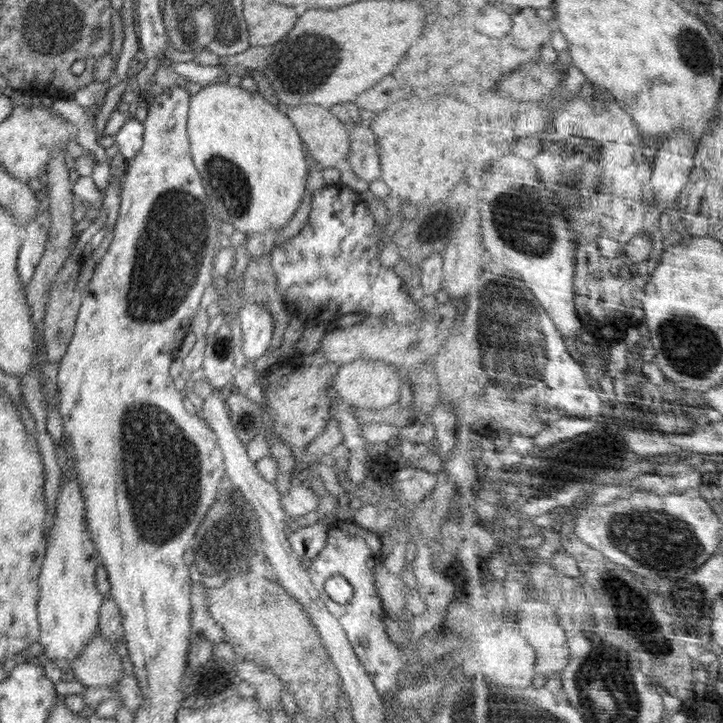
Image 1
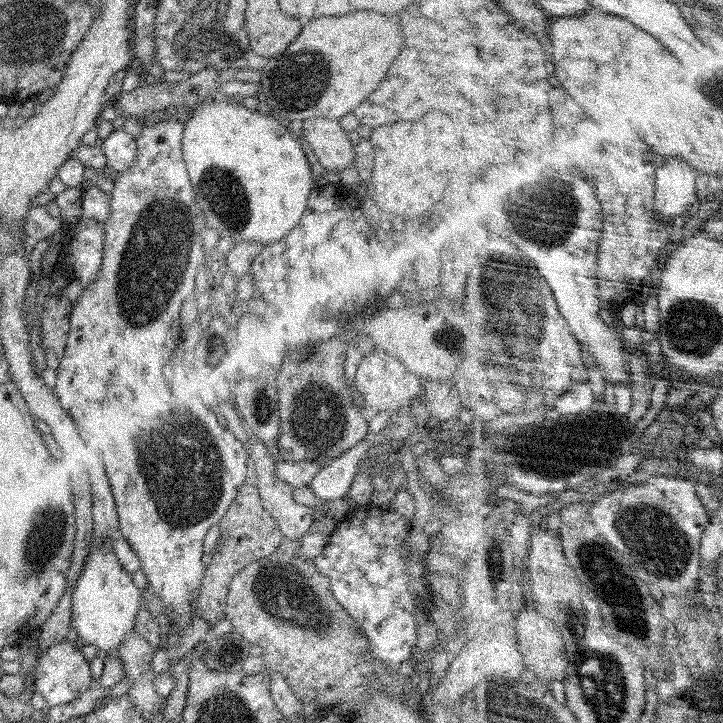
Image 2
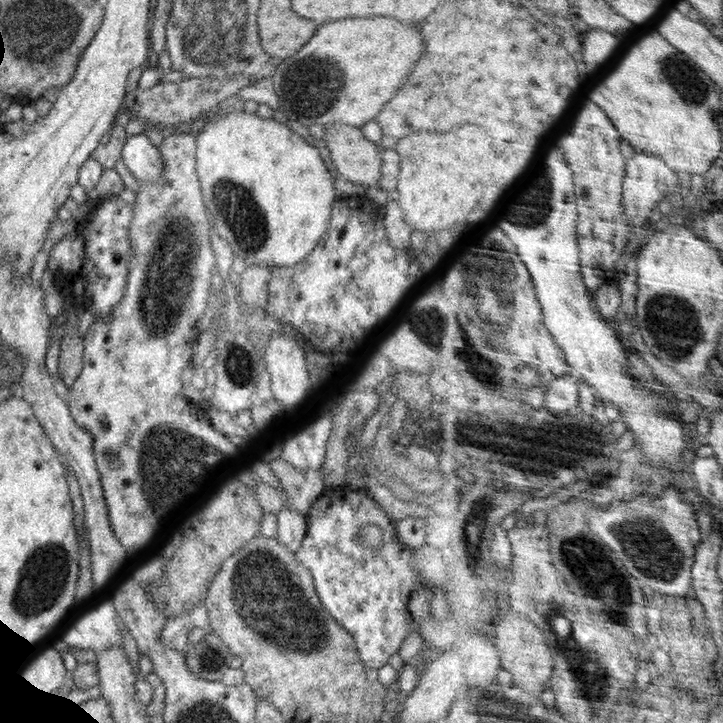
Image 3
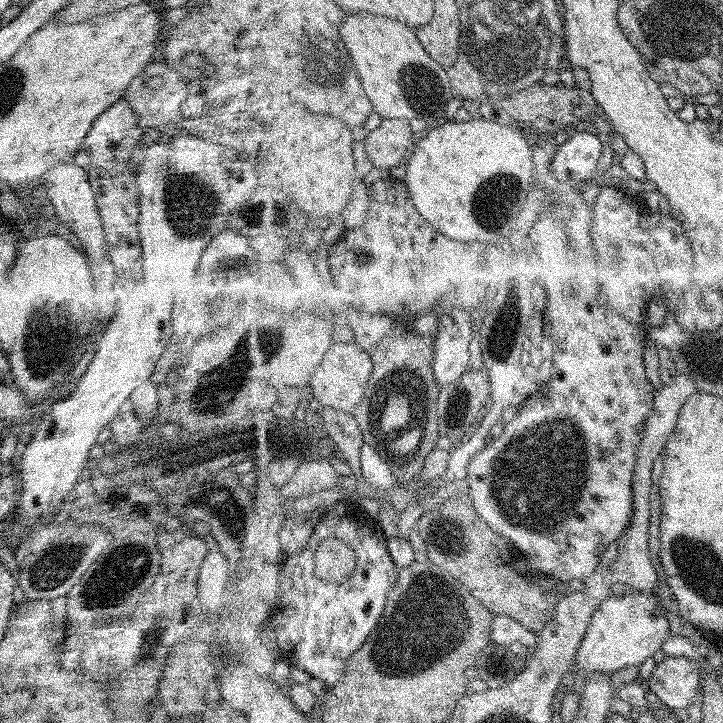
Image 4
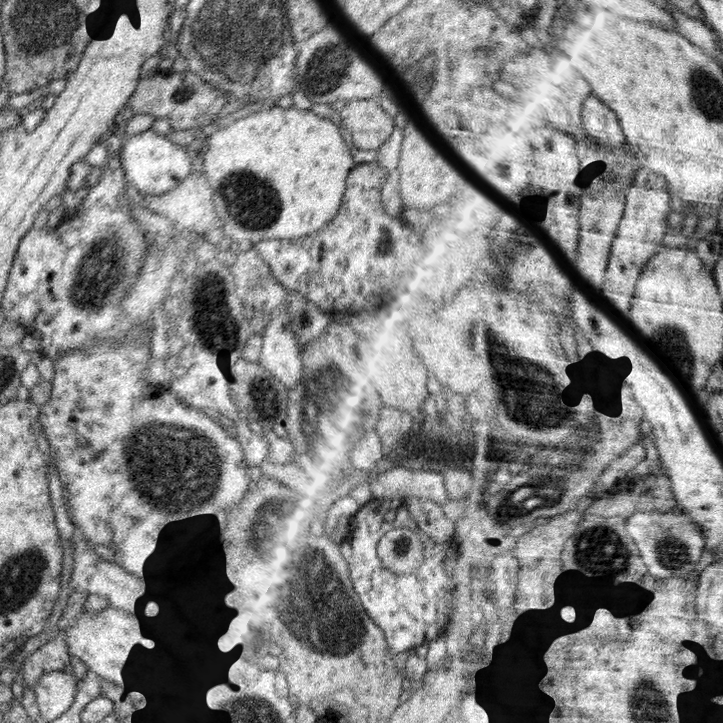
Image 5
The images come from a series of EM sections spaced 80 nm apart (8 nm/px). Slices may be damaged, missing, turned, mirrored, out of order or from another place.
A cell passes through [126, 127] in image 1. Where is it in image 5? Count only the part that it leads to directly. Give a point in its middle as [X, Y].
[163, 168]

